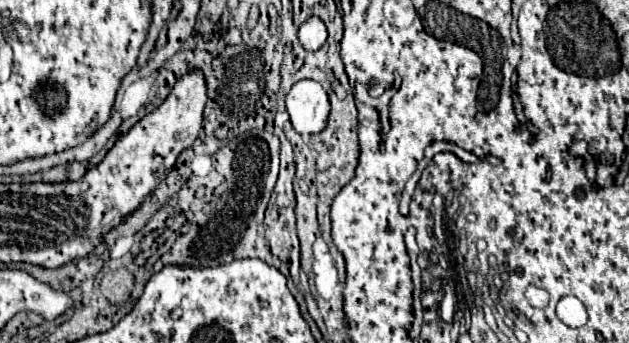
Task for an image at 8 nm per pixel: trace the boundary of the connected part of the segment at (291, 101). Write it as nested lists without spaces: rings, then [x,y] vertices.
[[[302,79],[292,85],[286,95],[286,111],[290,123],[300,135],[316,135],[326,129],[330,101],[326,89],[312,79]]]

